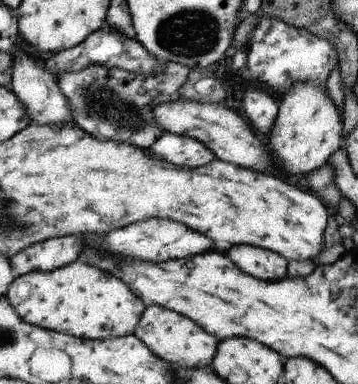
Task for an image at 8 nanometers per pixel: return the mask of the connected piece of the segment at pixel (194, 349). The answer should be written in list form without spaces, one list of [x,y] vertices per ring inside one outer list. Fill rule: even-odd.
[[[157,305],[146,306],[141,315],[140,325],[134,330],[138,336],[150,349],[162,359],[165,359],[173,367],[203,368],[210,366],[217,355],[218,341],[216,336],[202,328],[189,316],[180,315],[177,311],[172,311]]]

